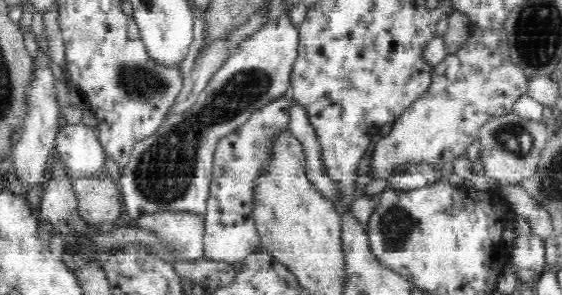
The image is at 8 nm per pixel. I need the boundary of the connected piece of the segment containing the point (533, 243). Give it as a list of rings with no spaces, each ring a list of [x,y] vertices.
[[[532,231],[529,235],[517,236],[513,242],[512,263],[518,269],[543,272],[546,265],[544,240]]]

